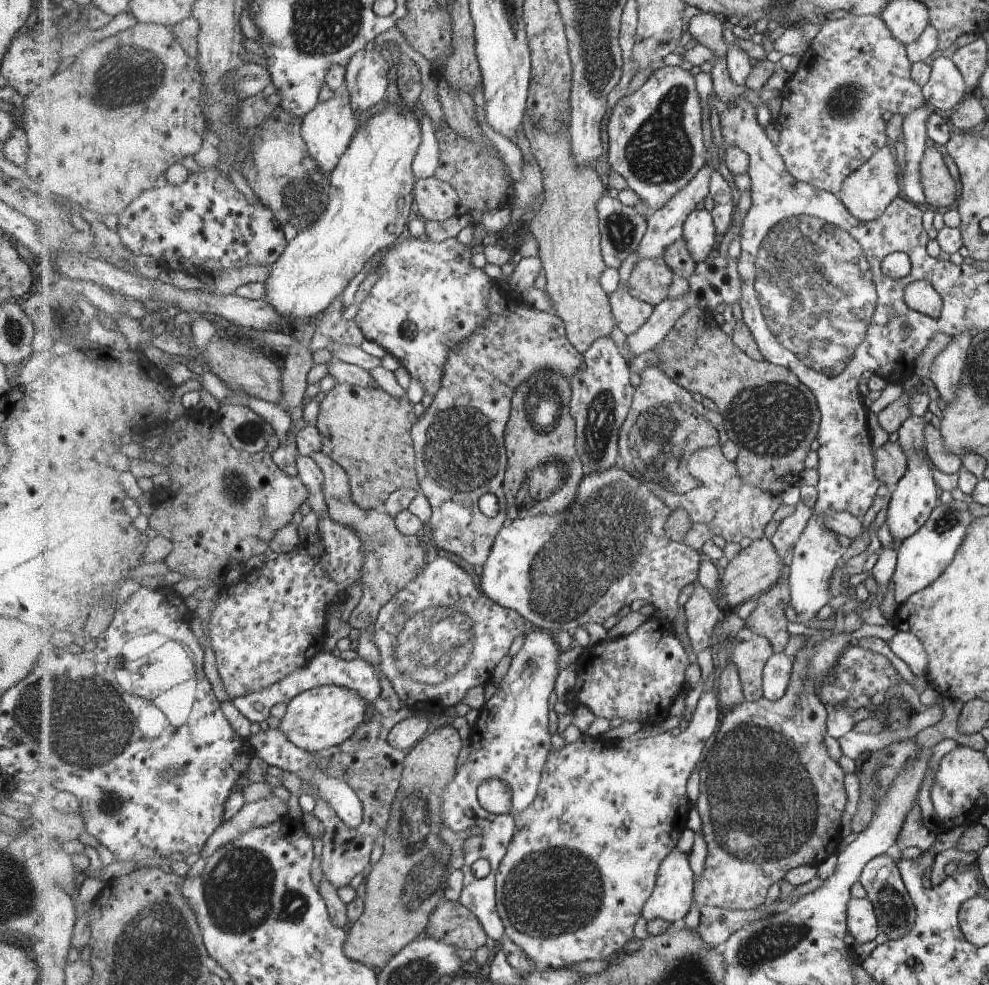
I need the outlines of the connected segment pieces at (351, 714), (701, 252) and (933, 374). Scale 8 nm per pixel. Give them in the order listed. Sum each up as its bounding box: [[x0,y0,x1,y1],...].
[[279,685,373,752],[683,209,717,264],[928,332,971,404]]

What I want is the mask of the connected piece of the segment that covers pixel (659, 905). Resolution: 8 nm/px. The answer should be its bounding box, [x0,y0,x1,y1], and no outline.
[643,849,698,923]

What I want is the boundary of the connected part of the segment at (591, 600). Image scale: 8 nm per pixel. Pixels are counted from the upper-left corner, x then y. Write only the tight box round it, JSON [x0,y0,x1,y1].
[479,460,704,635]

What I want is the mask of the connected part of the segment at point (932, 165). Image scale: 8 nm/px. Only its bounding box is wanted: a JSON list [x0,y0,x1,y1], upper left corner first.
[918,146,955,211]

